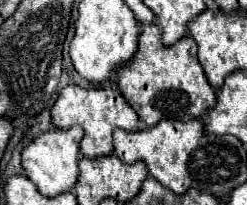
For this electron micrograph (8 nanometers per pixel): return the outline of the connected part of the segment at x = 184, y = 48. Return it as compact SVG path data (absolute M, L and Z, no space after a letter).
M142 24L138 52L134 62L118 70L120 92L136 110L146 126L154 126L160 120L192 120L204 118L210 108L216 106L216 90L210 86L202 64L198 60L198 44L192 36L184 36L176 46L162 44L162 28L156 24Z

